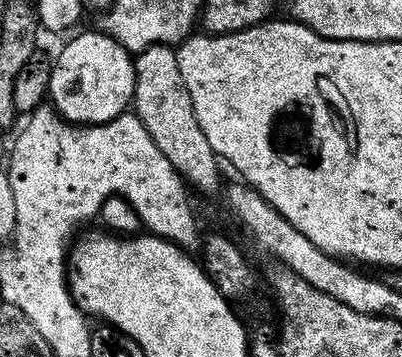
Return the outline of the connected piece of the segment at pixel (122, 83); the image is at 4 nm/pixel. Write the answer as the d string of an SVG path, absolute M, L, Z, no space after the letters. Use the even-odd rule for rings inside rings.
M92 28L87 30L84 34L79 34L76 38L71 38L59 50L59 55L54 55L53 65L51 67L51 79L49 80L49 102L54 107L55 113L59 115L64 121L74 124L82 124L85 126L101 125L103 122L111 121L119 114L124 113L132 105L135 96L135 63L133 55L127 51L117 40L113 40L105 33L98 29Z

